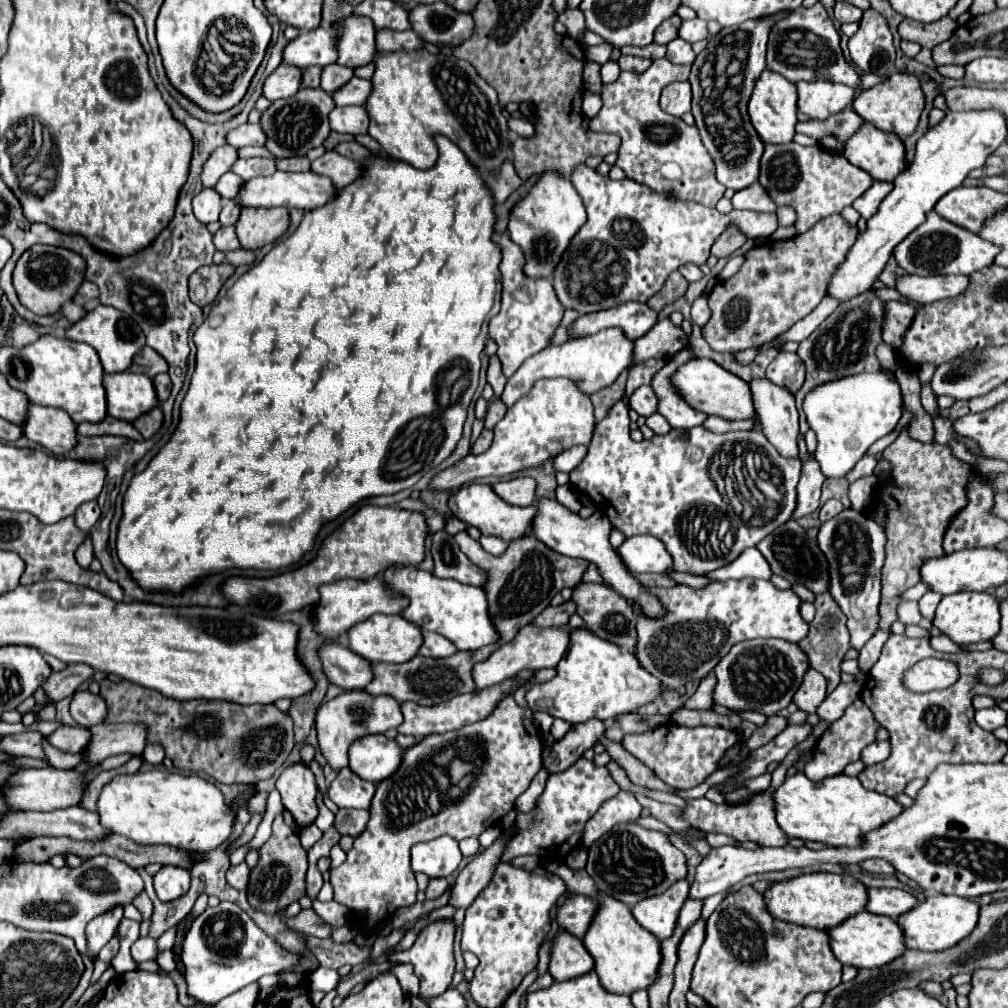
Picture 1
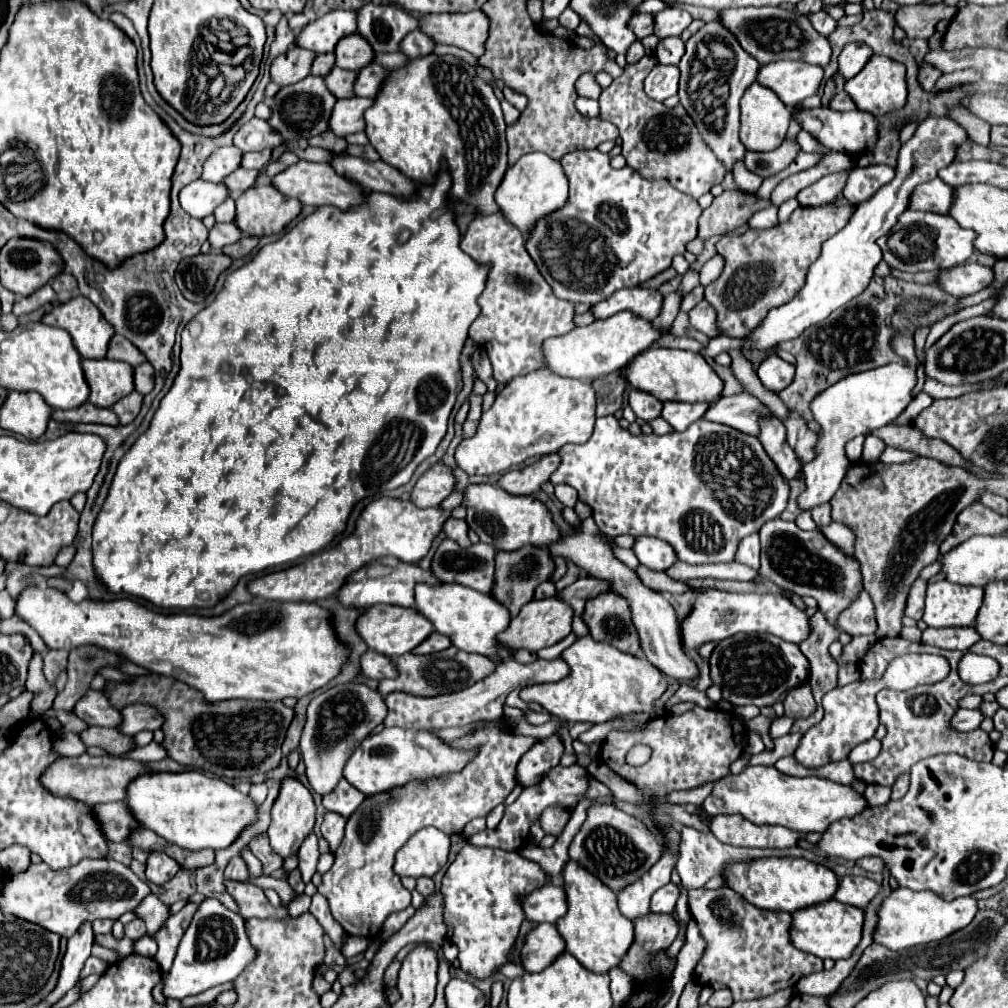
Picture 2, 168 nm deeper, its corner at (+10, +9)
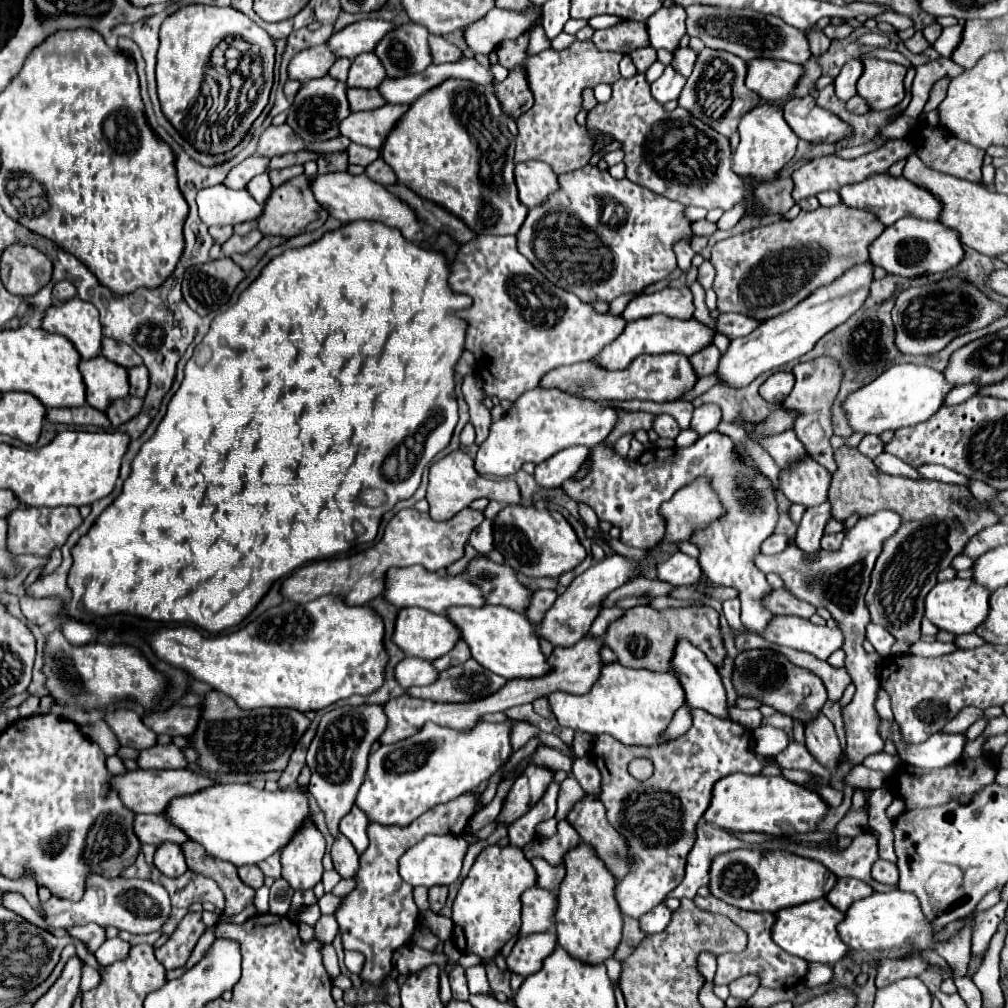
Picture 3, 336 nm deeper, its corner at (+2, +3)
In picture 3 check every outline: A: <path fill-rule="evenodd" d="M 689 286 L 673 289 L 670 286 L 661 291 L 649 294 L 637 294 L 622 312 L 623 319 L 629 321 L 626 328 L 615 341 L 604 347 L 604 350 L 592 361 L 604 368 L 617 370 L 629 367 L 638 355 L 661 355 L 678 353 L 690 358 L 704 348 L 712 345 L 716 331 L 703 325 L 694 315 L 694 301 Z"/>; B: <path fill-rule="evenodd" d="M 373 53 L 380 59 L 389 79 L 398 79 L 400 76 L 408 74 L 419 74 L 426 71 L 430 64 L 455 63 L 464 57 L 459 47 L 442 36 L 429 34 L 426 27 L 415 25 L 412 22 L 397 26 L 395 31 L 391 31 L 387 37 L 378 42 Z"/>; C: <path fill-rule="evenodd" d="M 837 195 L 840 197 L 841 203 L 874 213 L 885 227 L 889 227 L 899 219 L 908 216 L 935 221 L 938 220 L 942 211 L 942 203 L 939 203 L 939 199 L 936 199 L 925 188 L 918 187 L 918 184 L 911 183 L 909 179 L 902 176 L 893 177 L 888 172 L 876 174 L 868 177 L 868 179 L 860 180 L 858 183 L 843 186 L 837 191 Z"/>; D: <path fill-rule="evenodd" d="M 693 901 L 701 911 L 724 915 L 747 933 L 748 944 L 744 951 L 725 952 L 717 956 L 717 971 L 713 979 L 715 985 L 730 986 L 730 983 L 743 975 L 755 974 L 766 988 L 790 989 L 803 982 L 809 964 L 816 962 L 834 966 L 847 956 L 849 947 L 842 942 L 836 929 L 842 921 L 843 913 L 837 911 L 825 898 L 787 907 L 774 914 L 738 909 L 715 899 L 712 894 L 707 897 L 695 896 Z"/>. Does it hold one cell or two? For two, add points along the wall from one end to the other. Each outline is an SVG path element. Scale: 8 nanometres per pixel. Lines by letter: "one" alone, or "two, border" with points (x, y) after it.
A: two, border (693, 318), (683, 319), (657, 313), (629, 321)
B: two, border (429, 34), (427, 40), (433, 63)
C: one
D: two, border (774, 914), (770, 928), (771, 938), (790, 954), (800, 956), (809, 963)

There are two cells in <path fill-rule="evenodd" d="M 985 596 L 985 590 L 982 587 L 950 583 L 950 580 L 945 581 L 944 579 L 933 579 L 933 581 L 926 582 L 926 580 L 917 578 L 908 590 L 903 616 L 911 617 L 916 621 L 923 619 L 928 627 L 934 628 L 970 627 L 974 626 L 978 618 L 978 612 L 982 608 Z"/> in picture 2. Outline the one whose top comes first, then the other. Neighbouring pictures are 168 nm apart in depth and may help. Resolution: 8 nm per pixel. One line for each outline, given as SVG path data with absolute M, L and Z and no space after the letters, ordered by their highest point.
M917 578L908 590L903 616L908 616L908 618L911 617L911 619L916 621L920 621L922 619L923 609L925 609L926 591L926 580Z
M933 579L927 582L922 619L934 628L974 626L985 596L982 587Z

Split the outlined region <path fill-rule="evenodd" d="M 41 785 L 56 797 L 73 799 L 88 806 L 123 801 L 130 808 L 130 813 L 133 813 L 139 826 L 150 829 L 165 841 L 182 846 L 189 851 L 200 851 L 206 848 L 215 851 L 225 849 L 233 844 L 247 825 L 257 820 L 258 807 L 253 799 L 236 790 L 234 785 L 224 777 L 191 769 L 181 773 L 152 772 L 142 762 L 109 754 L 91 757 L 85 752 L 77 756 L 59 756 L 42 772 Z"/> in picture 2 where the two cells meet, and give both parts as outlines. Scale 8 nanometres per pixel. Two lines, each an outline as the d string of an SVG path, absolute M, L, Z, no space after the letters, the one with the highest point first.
M85 752L77 756L59 756L56 758L42 772L41 785L45 786L45 789L56 797L69 798L93 806L123 801L129 783L149 771L150 769L142 762L109 754L91 757Z
M189 769L181 773L149 771L129 783L123 802L130 808L130 813L133 813L139 826L150 829L165 841L182 846L183 849L189 849L189 851L200 851L206 848L215 851L225 849L233 844L247 825L257 820L258 807L249 795L243 795L236 790L234 785L224 777L211 775L203 770Z

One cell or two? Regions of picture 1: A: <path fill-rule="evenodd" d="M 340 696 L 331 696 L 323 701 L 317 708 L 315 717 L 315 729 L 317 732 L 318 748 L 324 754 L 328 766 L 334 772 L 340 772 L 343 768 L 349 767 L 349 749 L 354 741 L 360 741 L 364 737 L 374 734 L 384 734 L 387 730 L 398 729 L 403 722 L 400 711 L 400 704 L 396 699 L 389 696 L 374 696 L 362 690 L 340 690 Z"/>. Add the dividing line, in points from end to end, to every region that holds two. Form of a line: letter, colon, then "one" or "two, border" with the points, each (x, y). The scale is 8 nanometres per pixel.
A: one

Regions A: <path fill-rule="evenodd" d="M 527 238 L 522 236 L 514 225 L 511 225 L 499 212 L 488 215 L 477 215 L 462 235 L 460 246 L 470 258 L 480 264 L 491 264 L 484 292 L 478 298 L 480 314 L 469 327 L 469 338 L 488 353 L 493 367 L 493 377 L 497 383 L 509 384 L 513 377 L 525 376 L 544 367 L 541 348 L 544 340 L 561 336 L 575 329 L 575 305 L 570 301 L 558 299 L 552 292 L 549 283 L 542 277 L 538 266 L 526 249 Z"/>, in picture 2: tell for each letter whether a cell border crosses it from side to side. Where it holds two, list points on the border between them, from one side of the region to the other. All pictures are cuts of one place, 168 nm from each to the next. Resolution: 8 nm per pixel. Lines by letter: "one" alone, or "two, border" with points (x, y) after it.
A: one

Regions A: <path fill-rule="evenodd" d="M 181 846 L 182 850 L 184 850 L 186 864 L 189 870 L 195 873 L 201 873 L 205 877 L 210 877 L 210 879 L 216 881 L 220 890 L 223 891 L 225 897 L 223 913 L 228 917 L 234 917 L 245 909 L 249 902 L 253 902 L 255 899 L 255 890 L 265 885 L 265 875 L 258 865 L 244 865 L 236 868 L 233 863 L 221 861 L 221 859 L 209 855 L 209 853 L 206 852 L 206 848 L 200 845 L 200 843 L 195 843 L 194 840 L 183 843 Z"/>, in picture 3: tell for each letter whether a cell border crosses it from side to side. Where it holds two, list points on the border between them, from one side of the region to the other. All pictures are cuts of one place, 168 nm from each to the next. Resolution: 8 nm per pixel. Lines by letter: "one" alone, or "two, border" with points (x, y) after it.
A: two, border (237, 868), (237, 875), (246, 884), (255, 889)

